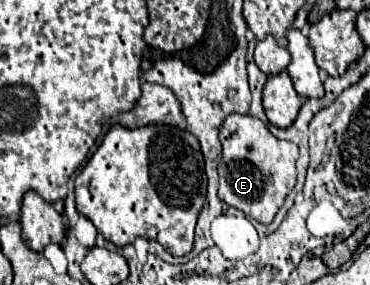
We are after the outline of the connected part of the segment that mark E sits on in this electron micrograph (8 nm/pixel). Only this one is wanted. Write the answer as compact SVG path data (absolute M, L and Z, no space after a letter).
M250 114L226 116L220 128L222 160L218 164L220 188L218 196L224 204L242 210L246 216L256 218L262 224L270 224L282 206L284 198L296 184L294 162L298 158L296 144L278 140L266 124Z

